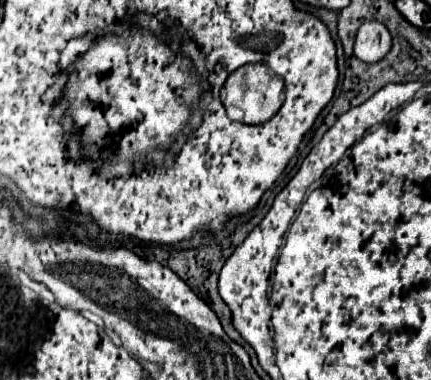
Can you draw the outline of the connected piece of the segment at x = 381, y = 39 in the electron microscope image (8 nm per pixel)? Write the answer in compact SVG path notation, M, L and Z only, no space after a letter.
M365 22L355 38L355 56L361 62L379 62L391 50L391 34L381 22Z

